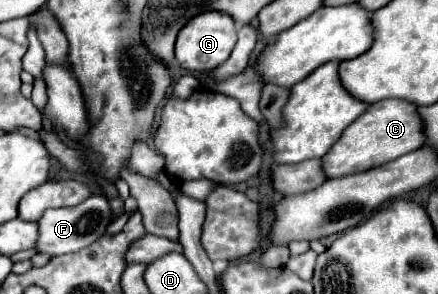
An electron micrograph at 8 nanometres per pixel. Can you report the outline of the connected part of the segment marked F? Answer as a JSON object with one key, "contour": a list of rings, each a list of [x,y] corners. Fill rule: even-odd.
{"contour":[[[91,195],[89,199],[85,199],[83,203],[79,203],[75,207],[47,209],[43,213],[43,217],[37,221],[39,239],[35,243],[35,251],[51,255],[51,257],[81,251],[105,233],[109,221],[111,221],[111,207],[103,195]]]}

